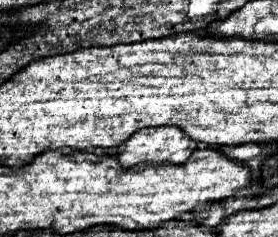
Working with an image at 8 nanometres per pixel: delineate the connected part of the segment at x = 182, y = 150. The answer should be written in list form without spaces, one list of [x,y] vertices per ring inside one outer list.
[[[175,125],[149,127],[133,133],[119,153],[119,163],[123,167],[133,167],[139,163],[185,163],[197,149],[197,141],[183,135],[183,129]]]

